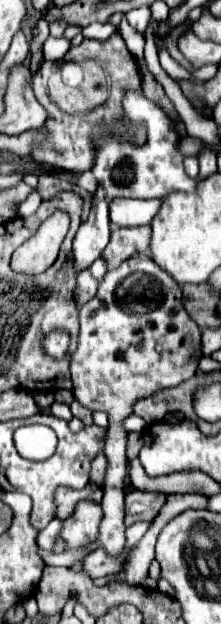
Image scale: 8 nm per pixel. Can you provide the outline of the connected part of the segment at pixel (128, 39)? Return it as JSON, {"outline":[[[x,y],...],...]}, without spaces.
{"outline":[[[125,19],[121,21],[121,25],[119,25],[117,29],[119,29],[119,31],[123,31],[121,35],[123,35],[125,43],[127,43],[127,49],[129,49],[137,59],[141,59],[141,57],[143,57],[143,45],[145,45],[143,35],[139,35],[135,29],[131,29],[131,27],[129,27],[129,23],[127,23]]]}

